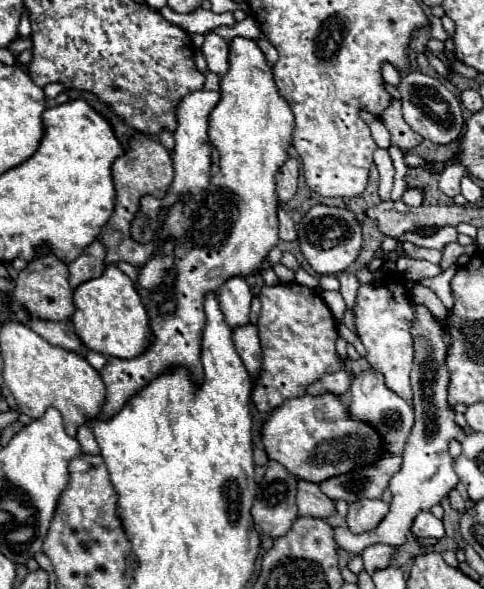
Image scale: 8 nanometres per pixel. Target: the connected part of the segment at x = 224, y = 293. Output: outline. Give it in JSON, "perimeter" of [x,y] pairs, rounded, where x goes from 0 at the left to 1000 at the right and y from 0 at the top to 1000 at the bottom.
{"perimeter":[[[479,470],[471,474],[455,494],[450,494],[450,514],[463,535],[463,545],[488,559],[512,548],[512,531],[517,531],[517,487],[500,470]]]}

